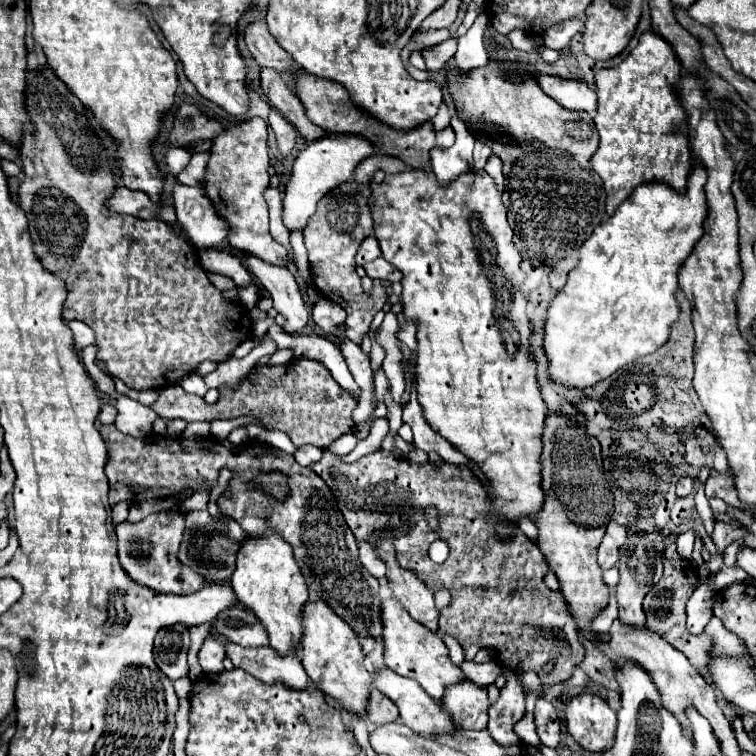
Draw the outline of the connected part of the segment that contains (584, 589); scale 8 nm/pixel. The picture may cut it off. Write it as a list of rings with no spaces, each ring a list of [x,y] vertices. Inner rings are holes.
[[[549,414],[543,434],[541,464],[547,498],[541,512],[535,514],[535,524],[539,528],[537,546],[547,558],[549,570],[559,580],[561,594],[571,616],[577,618],[579,632],[597,638],[599,632],[591,628],[591,620],[609,604],[609,588],[597,564],[597,548],[613,514],[613,494],[603,474],[601,446],[573,416]]]

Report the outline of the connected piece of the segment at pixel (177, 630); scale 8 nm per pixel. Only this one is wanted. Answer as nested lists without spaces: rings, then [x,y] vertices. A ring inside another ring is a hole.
[[[175,626],[171,630],[161,632],[161,644],[157,642],[153,654],[157,666],[171,678],[177,680],[189,674],[187,650],[189,650],[189,632],[183,626]]]

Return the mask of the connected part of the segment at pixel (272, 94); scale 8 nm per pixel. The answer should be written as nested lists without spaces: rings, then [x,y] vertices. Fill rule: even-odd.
[[[267,68],[261,70],[261,88],[269,98],[269,102],[295,126],[301,138],[305,138],[307,142],[313,142],[315,138],[321,138],[325,134],[325,130],[315,126],[307,118],[305,108],[299,102],[297,94],[283,82],[283,78],[275,70],[267,70]]]

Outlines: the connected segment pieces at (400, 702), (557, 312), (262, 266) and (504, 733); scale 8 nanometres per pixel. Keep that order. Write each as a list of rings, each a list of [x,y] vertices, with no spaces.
[[[385,668],[385,670],[375,674],[375,682],[377,682],[377,690],[381,690],[387,698],[391,698],[397,704],[403,724],[409,726],[411,730],[415,730],[417,734],[435,736],[435,734],[453,734],[453,732],[457,732],[457,726],[453,724],[451,716],[445,714],[445,710],[433,698],[429,698],[429,694],[415,680],[403,678],[403,676],[395,674],[393,670]]]
[[[693,166],[691,170],[691,176],[689,176],[689,182],[687,182],[687,192],[685,194],[679,194],[675,192],[673,188],[661,184],[661,182],[655,182],[655,184],[641,184],[637,186],[631,196],[615,210],[615,214],[607,220],[607,222],[601,222],[593,234],[585,240],[585,244],[581,246],[579,250],[579,266],[569,274],[567,278],[567,284],[563,286],[561,292],[557,292],[557,296],[549,302],[549,310],[547,310],[547,318],[545,318],[545,326],[543,326],[543,350],[545,350],[545,356],[547,356],[547,362],[549,362],[549,378],[557,384],[563,384],[567,388],[591,388],[595,386],[597,382],[609,378],[613,372],[617,372],[619,368],[623,368],[625,364],[633,362],[635,358],[641,358],[645,354],[651,354],[655,352],[659,346],[663,346],[669,338],[669,330],[673,326],[673,322],[679,318],[679,306],[677,306],[677,300],[675,300],[675,292],[677,292],[677,272],[679,272],[679,266],[685,262],[685,258],[691,254],[693,246],[697,244],[697,240],[701,238],[703,234],[703,220],[707,218],[707,202],[705,202],[705,190],[703,190],[703,184],[707,182],[707,172],[703,170],[703,166]]]
[[[249,254],[245,260],[249,272],[267,290],[267,294],[271,294],[273,308],[285,316],[283,330],[297,334],[301,328],[305,328],[309,322],[309,310],[295,282],[295,274],[287,266],[271,266],[259,258],[251,258]]]
[[[505,668],[503,674],[507,676],[507,684],[501,688],[499,700],[489,708],[489,728],[497,744],[511,746],[521,744],[519,736],[513,732],[513,724],[525,716],[525,694],[515,672]]]

